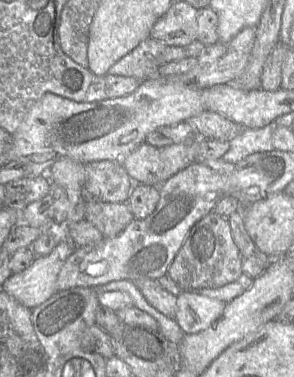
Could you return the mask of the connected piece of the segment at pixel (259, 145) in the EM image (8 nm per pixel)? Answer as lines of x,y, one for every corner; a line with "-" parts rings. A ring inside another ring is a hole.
273,123
262,128
243,129
235,138
229,141
229,149
221,160
235,165
251,154
274,150
272,143
273,129

